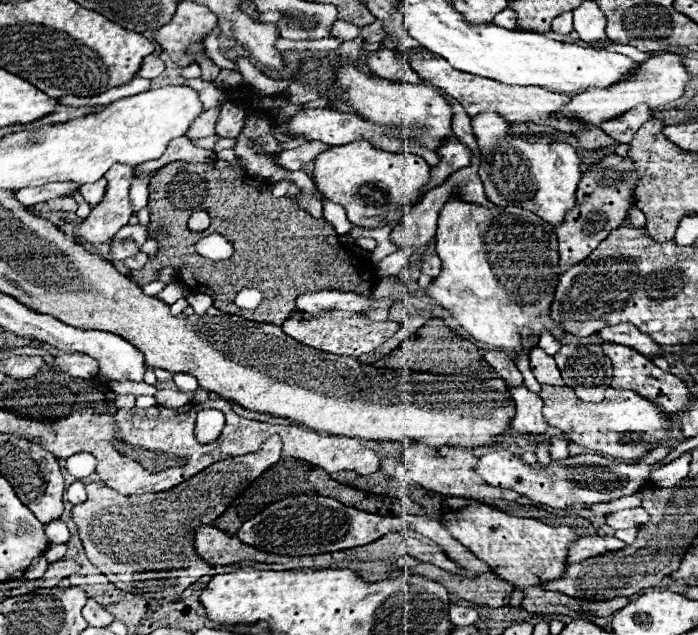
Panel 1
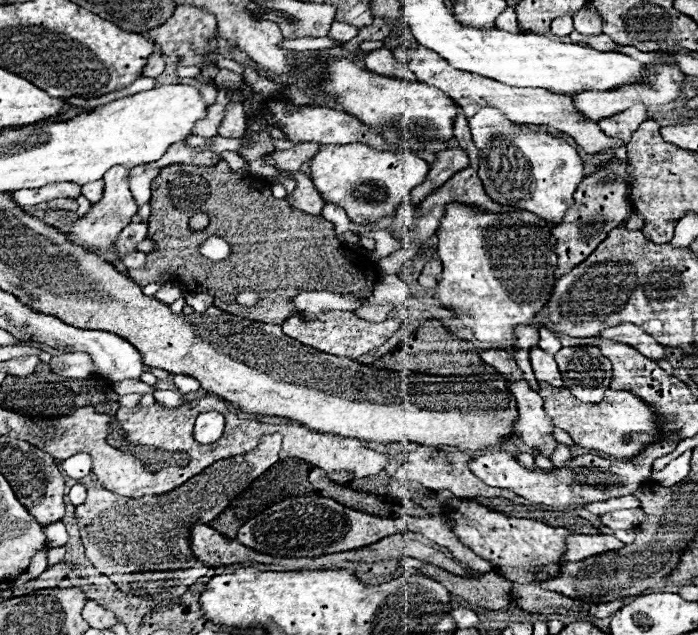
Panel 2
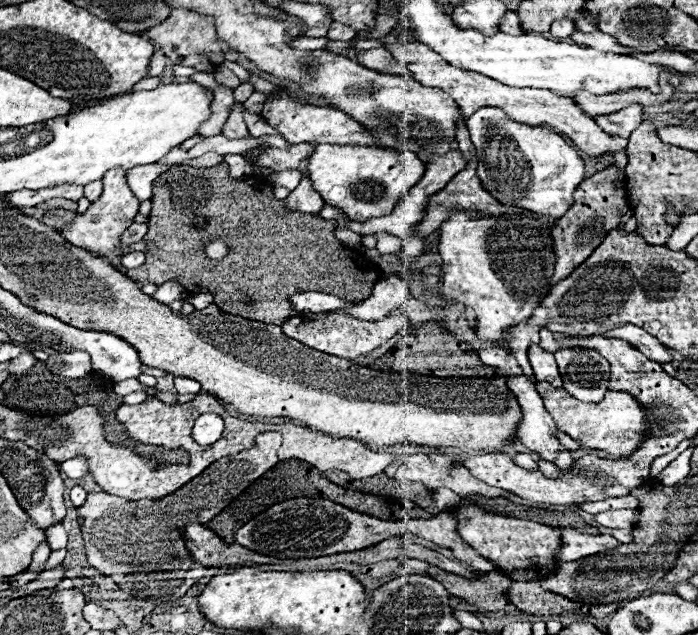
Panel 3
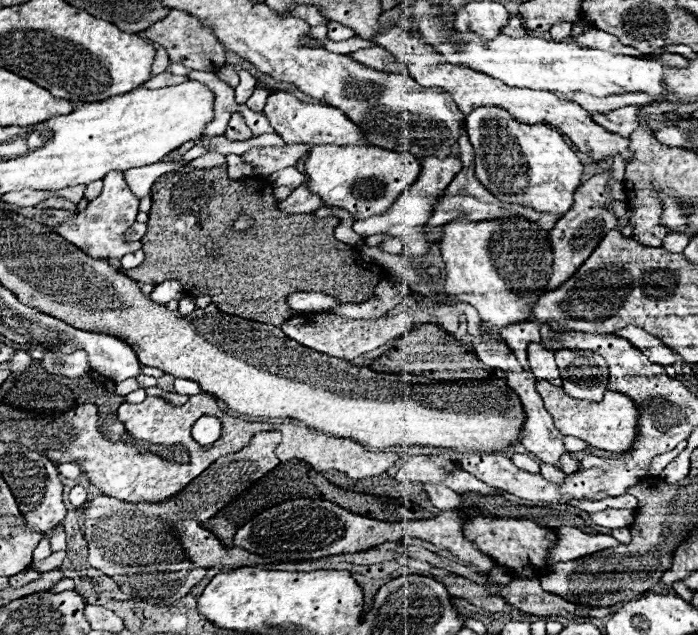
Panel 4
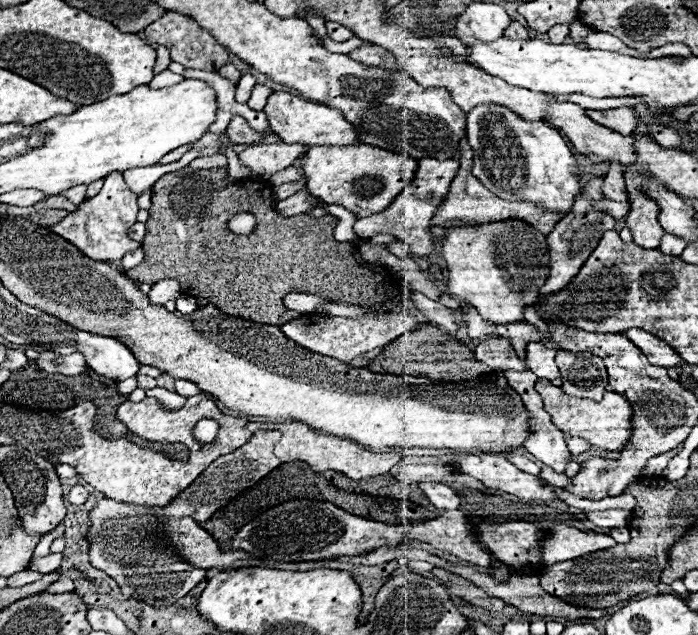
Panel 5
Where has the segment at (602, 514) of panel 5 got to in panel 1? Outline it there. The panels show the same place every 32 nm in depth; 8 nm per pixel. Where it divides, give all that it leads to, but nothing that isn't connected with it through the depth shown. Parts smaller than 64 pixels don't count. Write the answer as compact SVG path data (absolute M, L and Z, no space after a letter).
M632 508L632 510L620 510L614 514L606 516L606 524L610 524L616 530L626 530L626 528L638 528L650 520L650 514L644 508Z

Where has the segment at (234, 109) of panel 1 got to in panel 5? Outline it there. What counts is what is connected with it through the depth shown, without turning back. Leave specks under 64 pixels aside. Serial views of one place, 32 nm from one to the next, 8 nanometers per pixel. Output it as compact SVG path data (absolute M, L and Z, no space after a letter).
M232 116L226 134L228 134L228 138L230 138L232 142L236 142L236 144L250 144L250 142L260 140L260 138L264 136L264 134L254 132L254 130L246 124L246 120L244 120L242 116Z

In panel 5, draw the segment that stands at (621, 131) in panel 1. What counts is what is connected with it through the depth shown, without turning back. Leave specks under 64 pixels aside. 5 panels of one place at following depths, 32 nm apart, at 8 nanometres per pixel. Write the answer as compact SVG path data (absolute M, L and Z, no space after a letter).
M614 108L614 110L606 110L606 112L586 110L586 114L594 122L598 122L614 132L620 132L622 136L630 136L638 126L638 116L636 116L634 108Z

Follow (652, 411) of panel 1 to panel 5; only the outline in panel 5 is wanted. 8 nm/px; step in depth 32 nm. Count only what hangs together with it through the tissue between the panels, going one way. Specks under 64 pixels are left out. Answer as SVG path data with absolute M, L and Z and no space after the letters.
M538 380L536 390L544 400L546 412L552 416L552 422L568 436L578 436L588 440L592 446L610 450L610 452L620 452L630 436L632 436L632 404L616 394L616 392L604 392L602 402L586 400L586 398L572 398L562 392L562 388L554 388L548 380Z

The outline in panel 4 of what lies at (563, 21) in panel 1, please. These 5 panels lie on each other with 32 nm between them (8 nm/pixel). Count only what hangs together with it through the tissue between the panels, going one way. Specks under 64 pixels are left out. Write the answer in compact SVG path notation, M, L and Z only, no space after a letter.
M558 22L550 28L550 36L556 40L556 42L562 42L566 36L572 34L572 22Z

